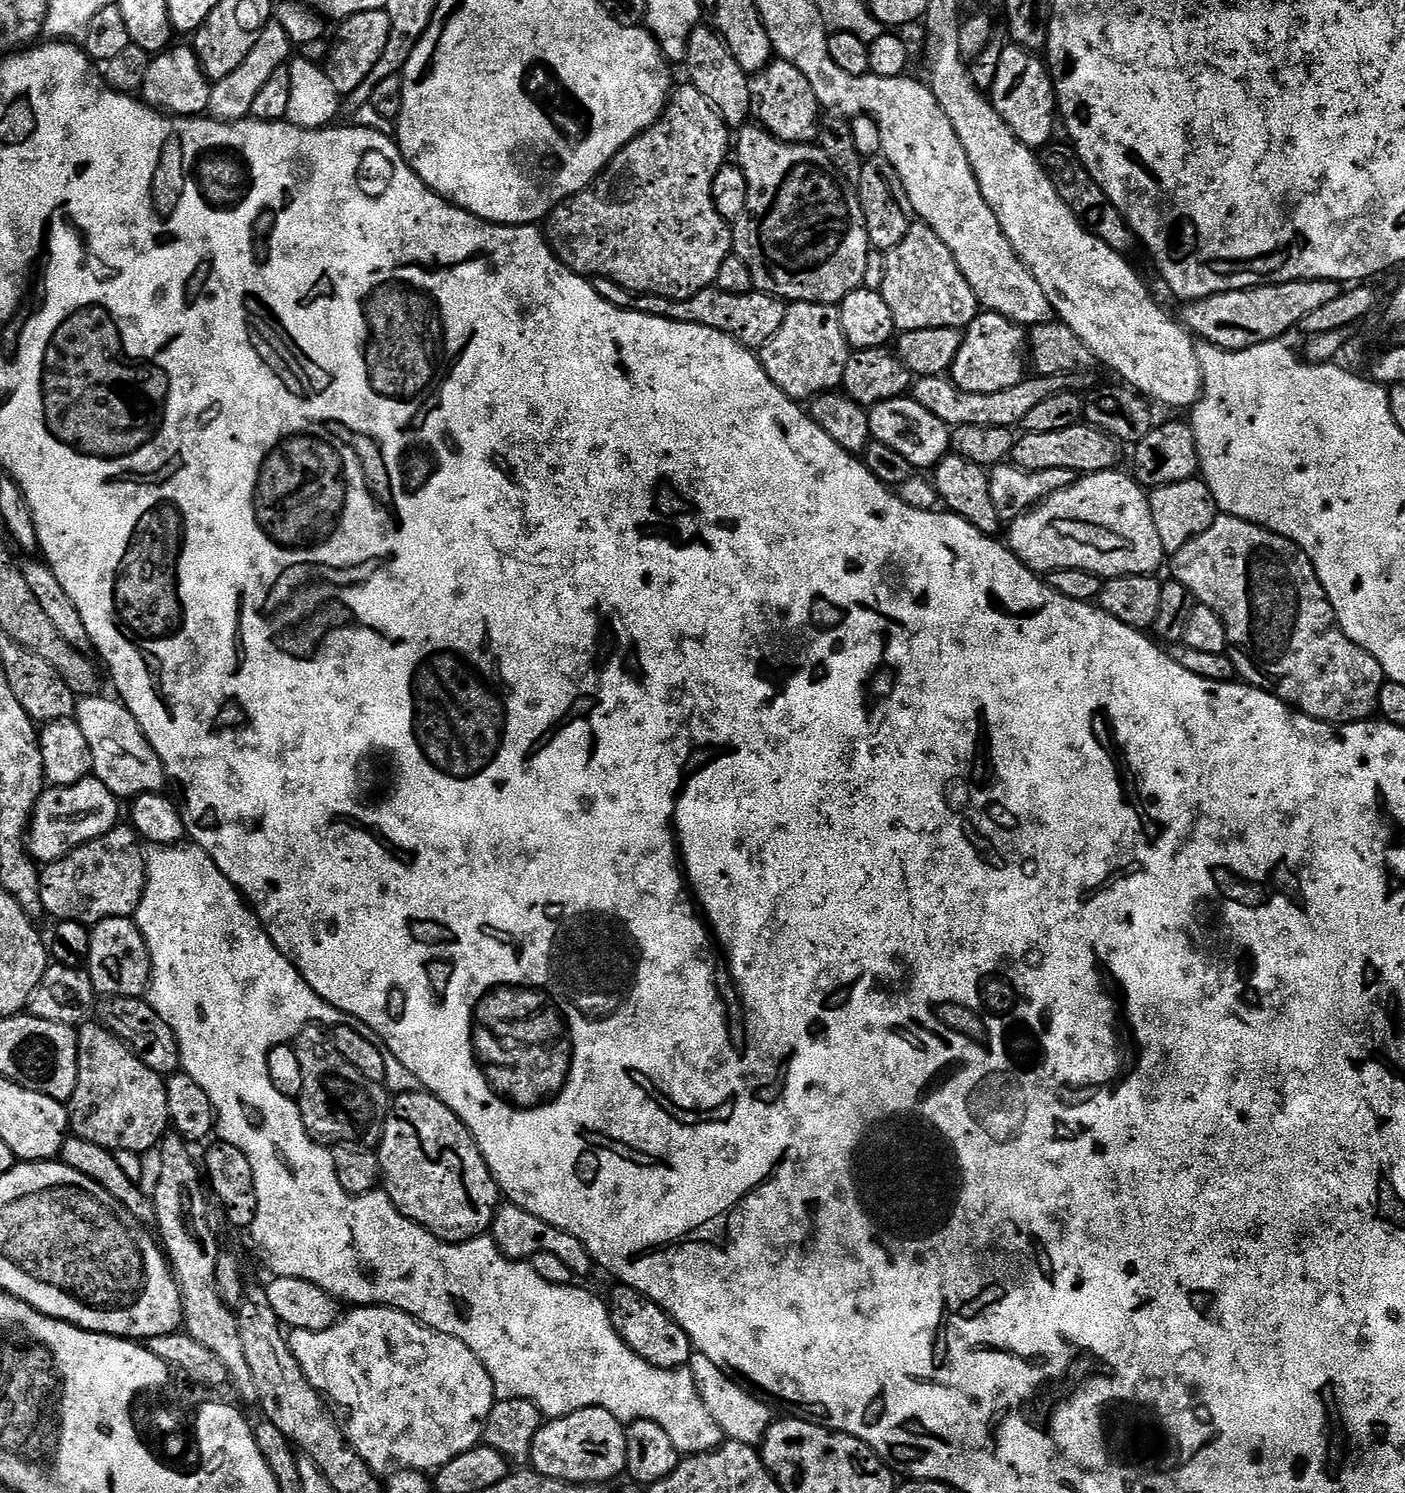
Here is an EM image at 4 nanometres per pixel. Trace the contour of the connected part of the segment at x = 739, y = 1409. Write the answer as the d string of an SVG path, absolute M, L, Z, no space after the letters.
M693 1351L690 1371L694 1378L694 1386L706 1406L706 1410L710 1410L710 1418L714 1418L714 1422L718 1422L725 1437L728 1440L737 1440L753 1446L763 1444L764 1436L774 1419L774 1413L763 1404L765 1401L759 1395L749 1391L743 1383L733 1379L725 1369L714 1366L714 1362L710 1362L710 1358L706 1358L706 1354Z

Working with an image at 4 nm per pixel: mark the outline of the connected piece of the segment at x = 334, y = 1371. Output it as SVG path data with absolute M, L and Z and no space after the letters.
M356 1306L348 1311L352 1312L346 1313L345 1316L343 1313L336 1323L326 1330L302 1330L298 1328L289 1331L287 1338L294 1358L298 1358L298 1366L302 1366L302 1374L306 1374L310 1386L314 1386L314 1390L318 1390L325 1401L334 1409L335 1415L342 1421L344 1436L350 1447L358 1454L358 1458L362 1458L362 1462L366 1462L366 1466L370 1466L370 1470L377 1474L391 1474L397 1470L432 1474L442 1466L446 1466L446 1462L450 1462L458 1454L477 1447L484 1434L484 1424L488 1420L490 1410L496 1405L497 1399L494 1382L490 1378L486 1366L482 1366L482 1362L474 1354L474 1350L470 1350L470 1346L466 1346L466 1342L462 1342L450 1334L442 1334L433 1328L427 1328L419 1320L415 1320L412 1316L408 1316L396 1308Z

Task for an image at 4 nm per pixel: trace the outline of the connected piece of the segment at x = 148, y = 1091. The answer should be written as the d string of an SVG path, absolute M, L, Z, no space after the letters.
M85 1022L79 1025L78 1039L80 1042L80 1069L78 1070L78 1086L74 1090L72 1099L67 1101L66 1107L68 1109L68 1123L70 1125L71 1135L82 1138L86 1142L94 1142L94 1146L102 1146L107 1152L138 1152L147 1154L148 1151L155 1149L157 1145L163 1141L166 1133L170 1128L170 1121L168 1119L168 1086L165 1077L159 1076L154 1070L150 1070L139 1060L133 1052L128 1050L128 1045L116 1037L109 1028L104 1027L99 1022Z

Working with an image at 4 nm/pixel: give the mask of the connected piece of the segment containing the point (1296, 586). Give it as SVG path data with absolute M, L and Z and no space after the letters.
M1220 514L1210 526L1210 530L1206 530L1198 538L1188 542L1182 550L1171 557L1171 560L1171 575L1174 579L1182 582L1182 586L1186 586L1186 590L1193 592L1199 603L1214 610L1214 614L1218 614L1222 618L1228 635L1230 655L1241 681L1251 684L1253 688L1260 688L1263 692L1269 692L1271 696L1276 696L1284 703L1292 705L1297 712L1304 712L1307 716L1313 716L1315 720L1326 721L1327 724L1356 724L1359 720L1371 721L1377 715L1380 707L1380 695L1386 683L1382 666L1378 666L1376 659L1370 654L1366 654L1366 650L1362 650L1362 646L1358 646L1354 642L1350 642L1350 638L1346 638L1346 634L1336 622L1336 615L1330 606L1330 598L1310 562L1310 558L1298 545L1270 530L1246 522L1242 518Z

